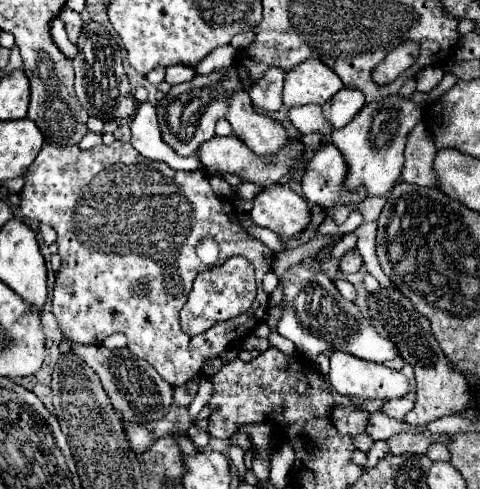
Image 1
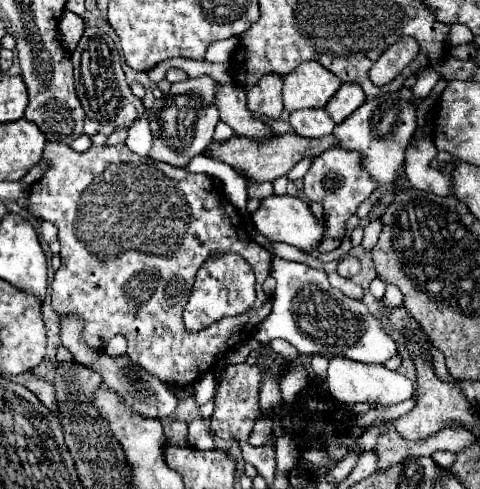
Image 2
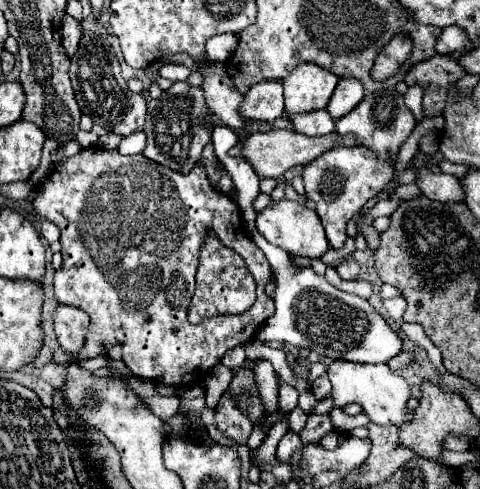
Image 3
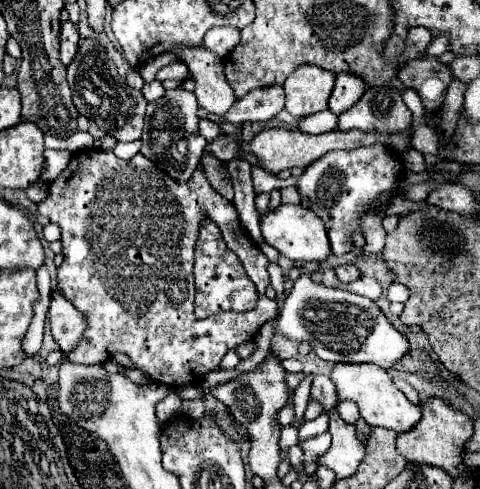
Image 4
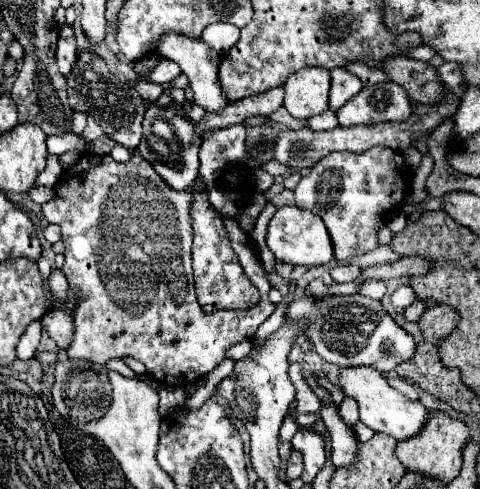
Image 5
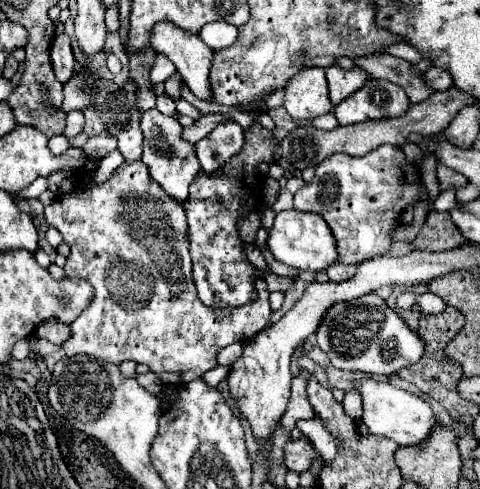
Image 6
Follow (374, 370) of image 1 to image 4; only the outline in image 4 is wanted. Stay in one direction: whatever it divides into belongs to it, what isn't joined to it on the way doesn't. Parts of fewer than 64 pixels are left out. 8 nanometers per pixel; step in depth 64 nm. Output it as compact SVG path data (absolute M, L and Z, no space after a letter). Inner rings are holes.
M336 364L330 378L336 384L338 402L354 400L368 426L380 426L402 434L412 430L422 418L422 406L412 404L400 390L396 390L390 374L384 368L380 370L376 364Z

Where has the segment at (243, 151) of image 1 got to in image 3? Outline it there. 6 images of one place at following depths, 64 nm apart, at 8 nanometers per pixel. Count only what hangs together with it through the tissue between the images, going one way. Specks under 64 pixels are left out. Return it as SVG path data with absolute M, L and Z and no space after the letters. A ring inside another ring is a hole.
M268 130L268 132L258 132L252 134L244 140L244 158L252 164L254 172L258 176L268 176L268 178L280 178L286 170L294 168L294 166L306 166L312 160L316 160L320 154L338 148L338 146L358 146L358 140L354 134L346 134L346 136L338 136L336 132L326 134L326 136L304 136L298 134L294 130Z

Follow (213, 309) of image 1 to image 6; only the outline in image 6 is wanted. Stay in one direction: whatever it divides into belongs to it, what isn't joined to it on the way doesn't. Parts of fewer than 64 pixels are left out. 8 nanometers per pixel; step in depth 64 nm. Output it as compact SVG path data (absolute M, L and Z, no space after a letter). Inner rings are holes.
M254 122L250 128L244 130L244 146L236 156L232 156L214 174L206 174L204 170L200 170L196 174L196 180L190 184L190 198L184 204L184 210L188 218L194 284L198 288L198 298L210 308L234 308L256 298L254 280L258 276L264 278L264 272L248 262L244 242L238 234L238 220L262 204L262 194L258 192L262 184L260 164L272 164L276 152L278 142L274 134Z

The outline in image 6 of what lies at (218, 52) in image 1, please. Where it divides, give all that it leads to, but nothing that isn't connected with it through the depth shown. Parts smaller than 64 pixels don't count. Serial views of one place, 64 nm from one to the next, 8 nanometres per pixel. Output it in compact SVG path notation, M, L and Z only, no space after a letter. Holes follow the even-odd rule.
M224 22L206 24L206 26L200 30L200 38L202 38L212 50L228 48L230 44L234 44L236 36L238 36L238 28L234 28L232 24L224 24Z

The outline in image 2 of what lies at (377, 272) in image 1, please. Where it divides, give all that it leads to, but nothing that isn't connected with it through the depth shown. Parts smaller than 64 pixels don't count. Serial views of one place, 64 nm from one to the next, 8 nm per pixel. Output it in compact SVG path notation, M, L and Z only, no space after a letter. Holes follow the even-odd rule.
M380 220L370 222L370 224L364 228L364 240L362 240L362 248L372 250L372 248L374 248L374 244L376 244L376 240L378 240L378 236L380 236L380 232L382 232L382 222L380 222ZM386 282L384 283L386 284L386 292L383 297L385 304L389 308L396 308L403 305L404 296L402 295L400 290L392 284L388 284Z

